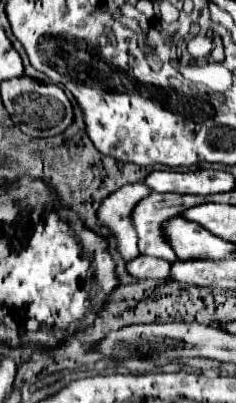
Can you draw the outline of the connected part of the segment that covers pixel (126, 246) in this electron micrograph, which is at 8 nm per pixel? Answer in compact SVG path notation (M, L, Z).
M142 182L124 184L122 188L114 190L110 196L106 196L100 202L100 208L96 212L98 224L108 228L112 232L112 238L116 242L116 250L120 256L128 262L138 256L138 238L134 232L134 226L130 222L130 212L136 206L138 200L142 200L150 190Z

